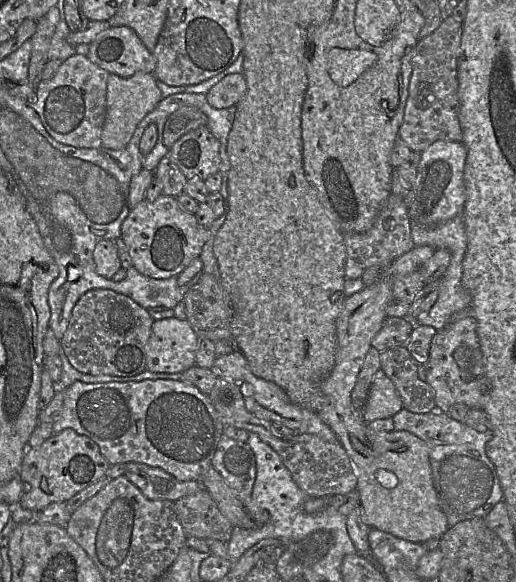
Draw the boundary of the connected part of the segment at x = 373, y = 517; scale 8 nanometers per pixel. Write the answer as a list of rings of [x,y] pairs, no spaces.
[[[415,246],[397,258],[380,280],[346,298],[336,325],[335,364],[321,384],[320,409],[316,412],[336,434],[355,467],[363,522],[370,528],[415,543],[440,539],[449,528],[435,490],[429,449],[420,438],[408,431],[372,430],[353,407],[351,392],[372,339],[387,318],[386,308],[394,300],[392,277],[419,270],[434,252],[431,246]]]

